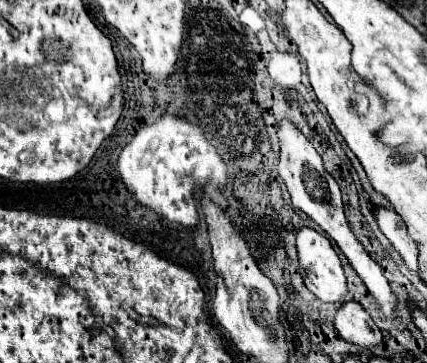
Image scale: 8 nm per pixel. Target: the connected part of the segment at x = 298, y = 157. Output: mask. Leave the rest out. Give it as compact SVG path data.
M282 121L278 127L278 137L280 137L280 161L278 161L278 173L282 177L282 181L288 187L288 193L292 197L292 203L296 209L304 211L312 221L316 221L322 231L336 241L336 245L340 247L340 251L346 255L346 259L350 261L350 265L354 267L354 271L360 275L360 279L366 283L368 291L374 295L380 313L390 319L390 321L400 321L398 313L396 313L396 295L388 283L388 279L384 277L382 267L368 255L368 251L364 249L364 245L358 241L358 237L352 233L346 215L344 215L344 203L340 197L340 189L338 183L332 179L332 175L324 169L322 165L322 157L316 153L316 149L312 147L312 143L290 123L290 121Z

